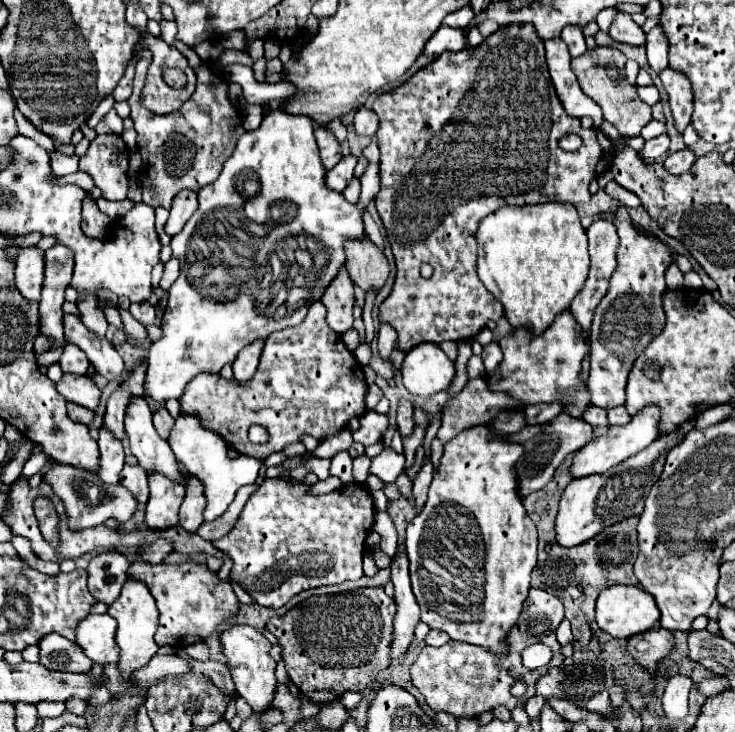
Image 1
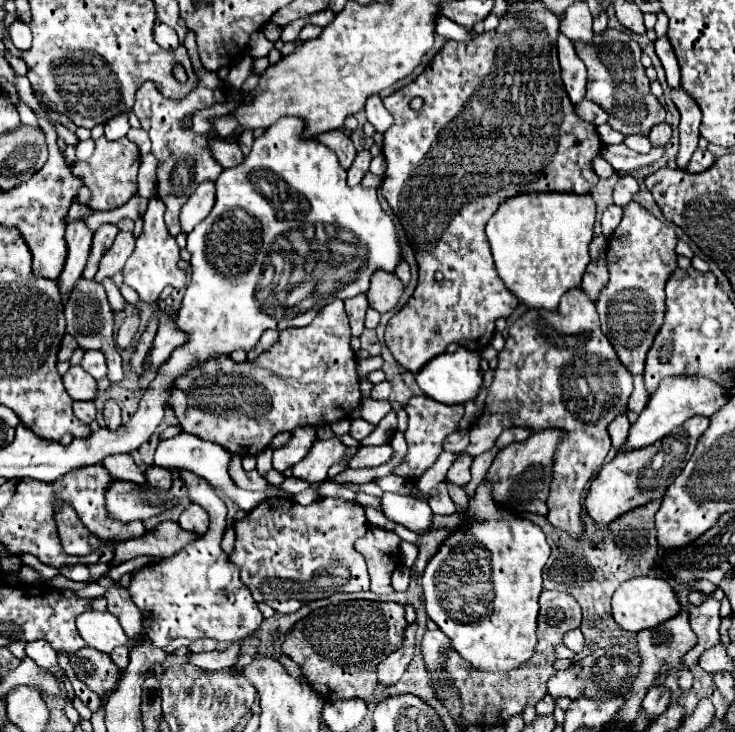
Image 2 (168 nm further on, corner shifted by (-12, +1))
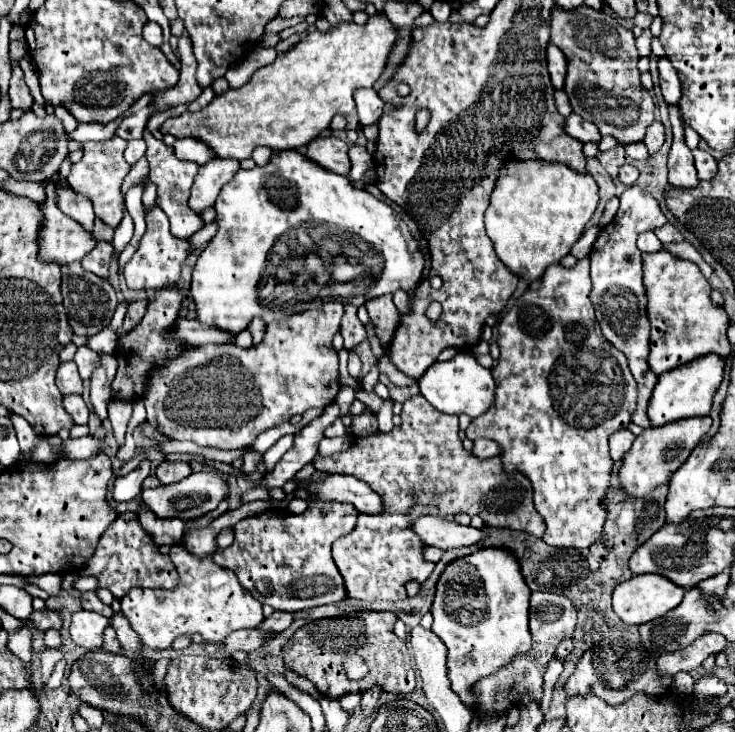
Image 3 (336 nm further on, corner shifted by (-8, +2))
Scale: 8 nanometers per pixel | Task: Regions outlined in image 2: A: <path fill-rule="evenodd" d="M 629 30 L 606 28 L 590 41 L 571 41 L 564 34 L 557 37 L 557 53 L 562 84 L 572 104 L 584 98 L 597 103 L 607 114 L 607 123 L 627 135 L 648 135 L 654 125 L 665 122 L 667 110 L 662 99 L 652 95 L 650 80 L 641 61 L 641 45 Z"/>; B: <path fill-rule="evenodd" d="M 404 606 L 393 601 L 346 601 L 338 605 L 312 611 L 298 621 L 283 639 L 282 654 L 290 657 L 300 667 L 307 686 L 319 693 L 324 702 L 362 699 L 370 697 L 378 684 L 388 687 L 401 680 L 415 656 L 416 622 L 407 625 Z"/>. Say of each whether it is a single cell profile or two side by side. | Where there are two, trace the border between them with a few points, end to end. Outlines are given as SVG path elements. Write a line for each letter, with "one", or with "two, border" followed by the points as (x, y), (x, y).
A: two, border (572, 41), (575, 53), (586, 70), (585, 97)
B: two, border (407, 625), (401, 645), (376, 664), (375, 676), (377, 684)

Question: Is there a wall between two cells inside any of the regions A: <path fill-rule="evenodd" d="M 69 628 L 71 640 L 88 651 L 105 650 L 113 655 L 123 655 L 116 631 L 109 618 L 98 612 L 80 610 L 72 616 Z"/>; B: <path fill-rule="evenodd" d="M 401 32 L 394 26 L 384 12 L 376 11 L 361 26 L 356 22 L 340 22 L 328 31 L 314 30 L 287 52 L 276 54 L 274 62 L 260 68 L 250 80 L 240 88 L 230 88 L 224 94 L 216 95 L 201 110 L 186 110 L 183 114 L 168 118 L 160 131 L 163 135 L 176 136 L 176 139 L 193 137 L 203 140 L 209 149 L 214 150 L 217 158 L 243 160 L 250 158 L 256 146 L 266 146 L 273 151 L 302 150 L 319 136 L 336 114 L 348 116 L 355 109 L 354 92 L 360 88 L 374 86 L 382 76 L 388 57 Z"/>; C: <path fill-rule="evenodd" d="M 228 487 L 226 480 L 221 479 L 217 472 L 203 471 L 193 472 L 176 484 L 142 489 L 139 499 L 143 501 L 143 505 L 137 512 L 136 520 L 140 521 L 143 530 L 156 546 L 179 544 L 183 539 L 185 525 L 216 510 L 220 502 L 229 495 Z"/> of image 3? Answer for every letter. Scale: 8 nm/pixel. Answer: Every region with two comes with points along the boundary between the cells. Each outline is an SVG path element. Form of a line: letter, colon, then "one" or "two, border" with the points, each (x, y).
A: two, border (110, 624), (103, 632), (101, 649)
B: one
C: two, border (143, 505), (160, 518), (176, 517), (181, 518), (186, 523)

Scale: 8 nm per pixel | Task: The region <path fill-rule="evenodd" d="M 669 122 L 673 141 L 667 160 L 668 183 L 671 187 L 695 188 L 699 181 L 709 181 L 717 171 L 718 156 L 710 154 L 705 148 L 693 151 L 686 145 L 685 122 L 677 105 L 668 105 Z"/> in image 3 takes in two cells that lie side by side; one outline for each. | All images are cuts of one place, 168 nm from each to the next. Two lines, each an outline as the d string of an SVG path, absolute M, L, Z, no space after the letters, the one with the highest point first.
M668 105L669 122L673 133L673 141L667 160L668 183L671 187L684 189L695 188L699 178L694 163L693 151L686 145L685 122L677 105Z
M697 147L693 150L693 157L699 181L712 180L717 171L718 156L710 154L705 148Z

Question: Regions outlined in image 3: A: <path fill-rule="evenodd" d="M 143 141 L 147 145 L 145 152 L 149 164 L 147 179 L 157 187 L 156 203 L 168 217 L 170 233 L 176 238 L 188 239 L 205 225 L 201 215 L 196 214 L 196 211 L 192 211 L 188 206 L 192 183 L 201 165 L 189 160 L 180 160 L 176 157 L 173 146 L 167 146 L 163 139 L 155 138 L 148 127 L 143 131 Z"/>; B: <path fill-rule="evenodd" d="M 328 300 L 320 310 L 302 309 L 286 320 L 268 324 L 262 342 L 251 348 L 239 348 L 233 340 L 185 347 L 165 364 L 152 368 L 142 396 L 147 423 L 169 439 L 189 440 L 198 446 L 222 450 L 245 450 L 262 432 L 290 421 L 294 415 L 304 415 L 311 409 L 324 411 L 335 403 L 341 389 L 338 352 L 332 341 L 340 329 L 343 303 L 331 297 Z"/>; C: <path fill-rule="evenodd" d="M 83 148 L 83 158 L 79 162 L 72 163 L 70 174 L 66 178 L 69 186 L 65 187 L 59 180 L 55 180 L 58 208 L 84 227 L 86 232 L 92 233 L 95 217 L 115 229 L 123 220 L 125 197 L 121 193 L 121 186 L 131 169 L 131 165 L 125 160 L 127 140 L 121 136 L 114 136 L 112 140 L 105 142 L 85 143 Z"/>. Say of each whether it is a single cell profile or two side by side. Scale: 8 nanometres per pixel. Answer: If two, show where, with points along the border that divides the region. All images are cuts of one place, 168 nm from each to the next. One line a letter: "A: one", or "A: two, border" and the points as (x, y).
A: one
B: one
C: two, border (68, 186), (83, 195), (92, 204), (95, 216)

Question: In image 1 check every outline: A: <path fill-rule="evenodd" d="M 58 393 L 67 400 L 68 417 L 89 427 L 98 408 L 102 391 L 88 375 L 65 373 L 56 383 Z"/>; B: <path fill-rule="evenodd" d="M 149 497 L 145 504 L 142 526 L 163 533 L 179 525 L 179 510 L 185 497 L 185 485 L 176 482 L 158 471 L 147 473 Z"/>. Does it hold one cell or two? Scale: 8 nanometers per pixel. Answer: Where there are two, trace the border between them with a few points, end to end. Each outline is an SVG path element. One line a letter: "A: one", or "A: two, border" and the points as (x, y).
A: two, border (67, 402), (73, 401), (93, 411)
B: one

